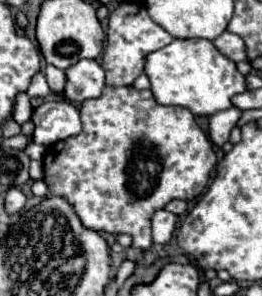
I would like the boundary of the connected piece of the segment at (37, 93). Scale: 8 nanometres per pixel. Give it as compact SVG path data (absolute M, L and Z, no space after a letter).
M36 73L36 75L32 77L32 83L30 83L30 87L28 87L26 93L28 93L30 97L48 97L48 95L60 95L60 97L64 97L64 93L54 93L54 91L48 87L46 77L44 77L42 73Z

